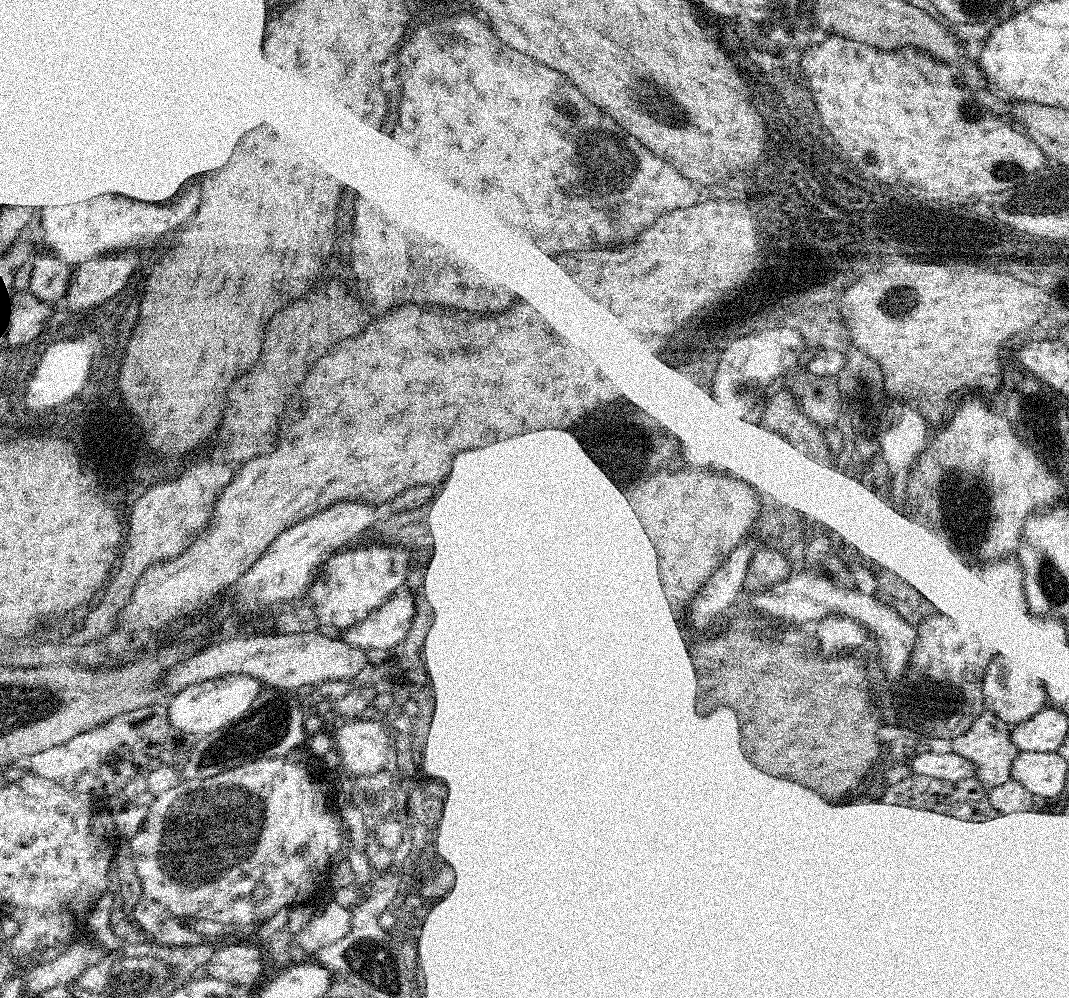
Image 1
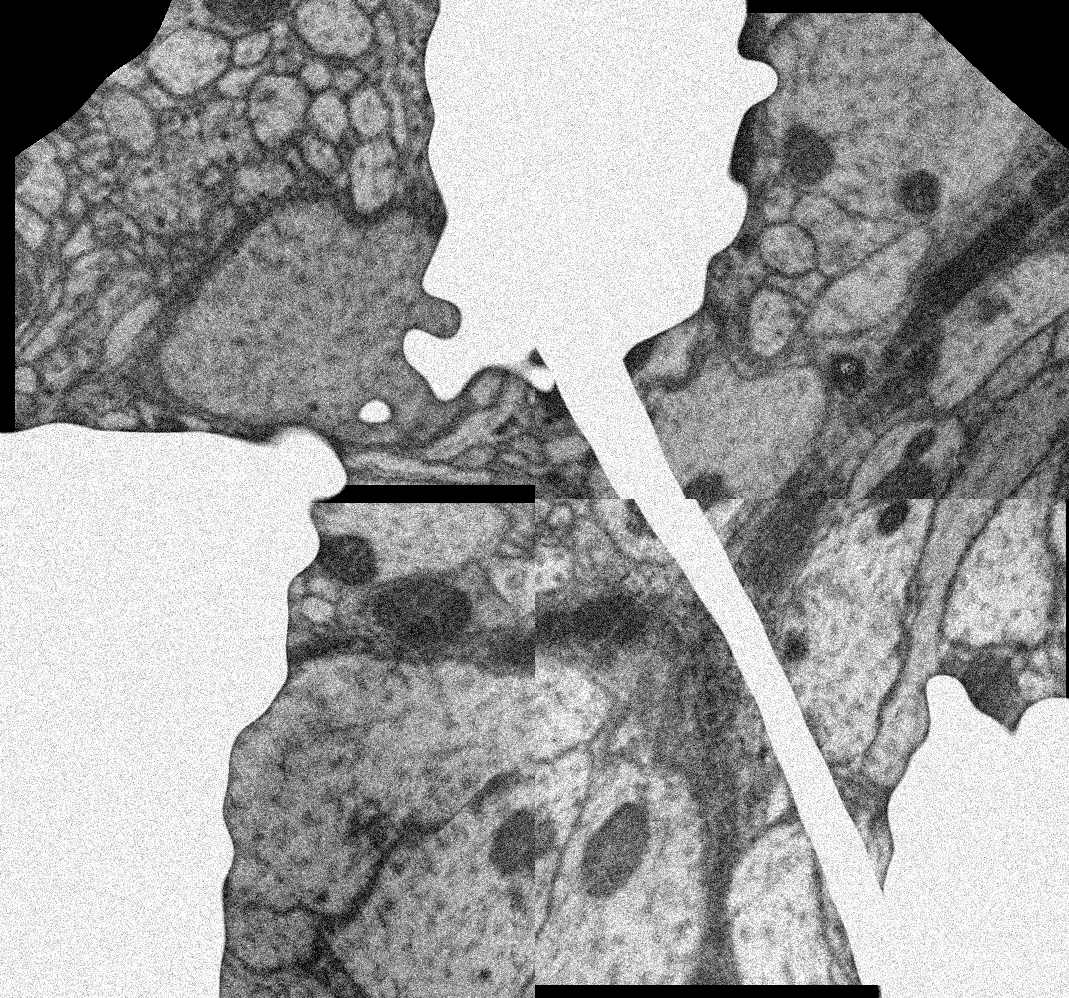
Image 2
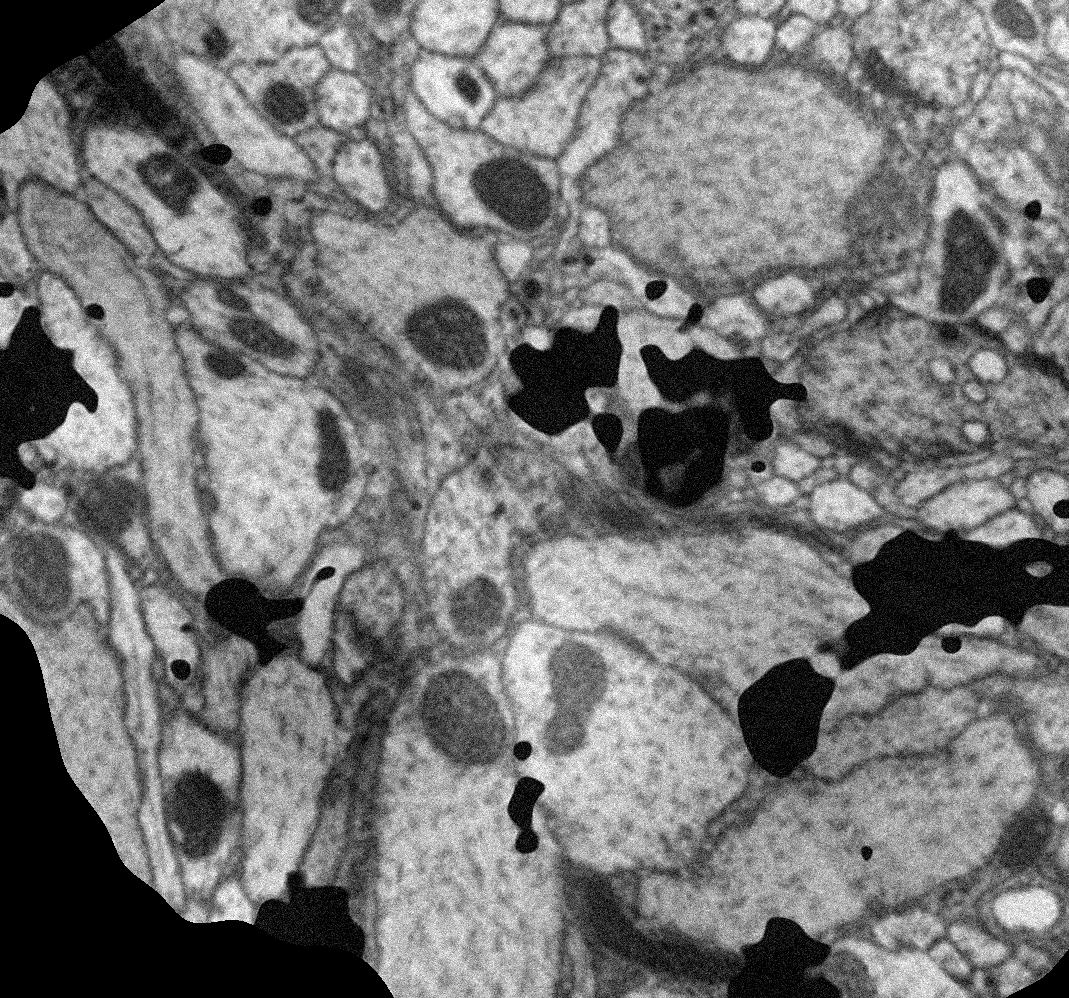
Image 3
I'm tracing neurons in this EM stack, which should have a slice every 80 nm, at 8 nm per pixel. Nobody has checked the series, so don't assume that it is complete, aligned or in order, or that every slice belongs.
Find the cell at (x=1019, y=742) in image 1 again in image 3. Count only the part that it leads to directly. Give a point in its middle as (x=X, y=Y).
(x=530, y=1)

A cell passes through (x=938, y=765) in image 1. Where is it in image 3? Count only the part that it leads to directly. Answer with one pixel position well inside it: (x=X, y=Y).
(x=624, y=29)

